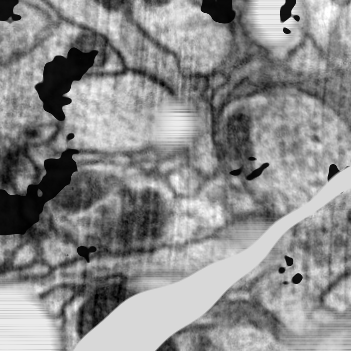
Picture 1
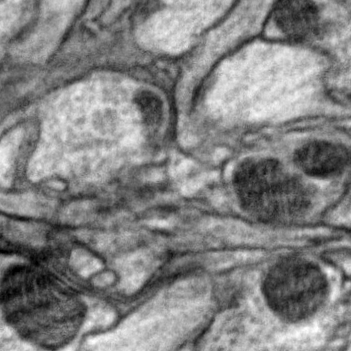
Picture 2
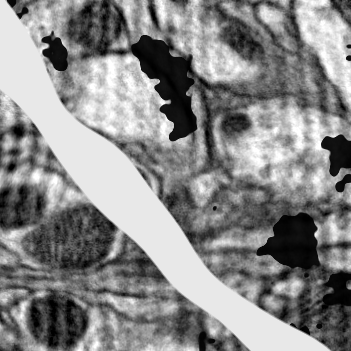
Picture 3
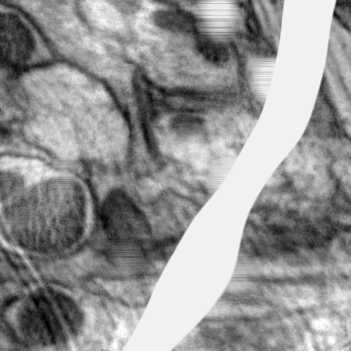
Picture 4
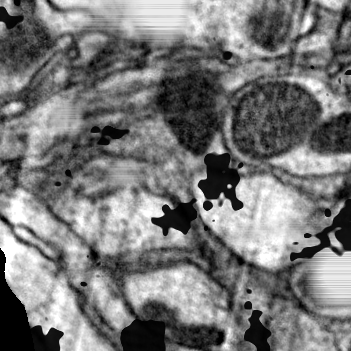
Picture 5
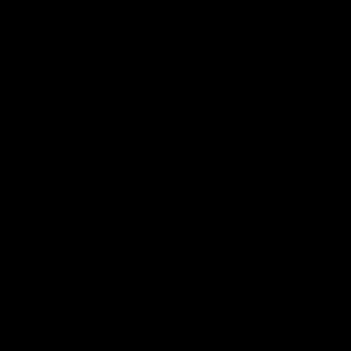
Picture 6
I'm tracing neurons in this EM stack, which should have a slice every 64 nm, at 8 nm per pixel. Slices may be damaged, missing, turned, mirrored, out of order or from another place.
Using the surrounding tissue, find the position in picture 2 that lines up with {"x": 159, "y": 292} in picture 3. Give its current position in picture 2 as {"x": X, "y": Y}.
{"x": 189, "y": 245}

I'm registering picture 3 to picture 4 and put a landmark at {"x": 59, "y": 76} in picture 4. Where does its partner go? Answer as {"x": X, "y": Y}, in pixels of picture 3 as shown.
{"x": 129, "y": 63}

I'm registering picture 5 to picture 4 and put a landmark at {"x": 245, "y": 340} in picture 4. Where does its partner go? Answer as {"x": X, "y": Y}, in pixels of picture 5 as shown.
{"x": 135, "y": 45}

